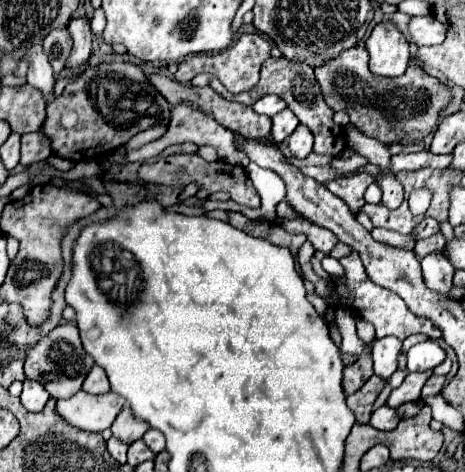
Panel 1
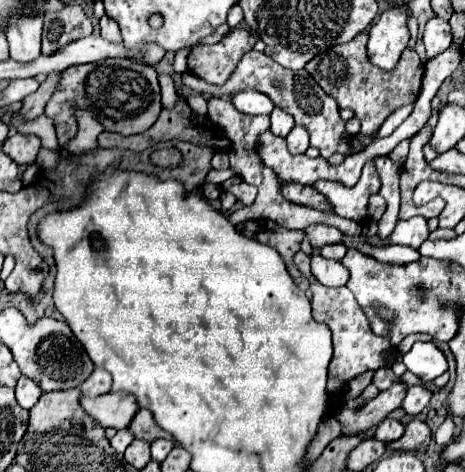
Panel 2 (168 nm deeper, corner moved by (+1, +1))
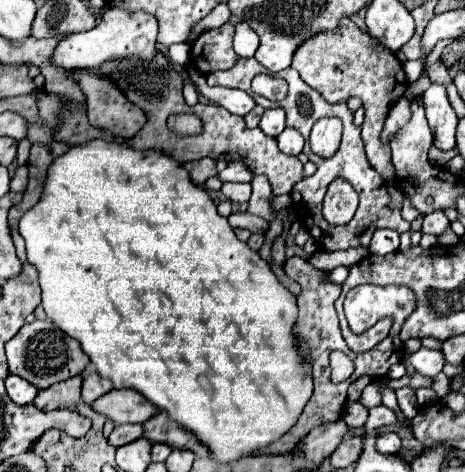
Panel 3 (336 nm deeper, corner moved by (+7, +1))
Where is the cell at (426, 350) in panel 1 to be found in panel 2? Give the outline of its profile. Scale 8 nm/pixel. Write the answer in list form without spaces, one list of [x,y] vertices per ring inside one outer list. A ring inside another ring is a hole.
[[[415,342],[403,356],[403,364],[423,382],[431,382],[447,370],[447,360],[433,342]]]

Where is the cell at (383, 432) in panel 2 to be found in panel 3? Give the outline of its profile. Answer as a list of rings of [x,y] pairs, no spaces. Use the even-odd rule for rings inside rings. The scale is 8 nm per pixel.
[[[383,432],[379,434],[377,438],[377,450],[383,452],[383,454],[393,454],[393,456],[399,456],[401,452],[401,440],[395,432]]]

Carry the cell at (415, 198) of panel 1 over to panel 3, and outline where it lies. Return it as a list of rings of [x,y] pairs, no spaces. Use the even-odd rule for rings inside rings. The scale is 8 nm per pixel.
[[[437,210],[437,212],[431,212],[431,214],[425,216],[421,232],[423,232],[423,234],[435,234],[435,236],[439,236],[447,226],[449,226],[447,216]]]

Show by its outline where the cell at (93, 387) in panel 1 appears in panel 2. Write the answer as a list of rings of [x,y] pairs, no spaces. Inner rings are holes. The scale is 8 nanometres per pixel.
[[[95,368],[93,374],[81,384],[83,396],[91,396],[91,398],[107,394],[109,390],[111,390],[111,376],[103,368]]]

